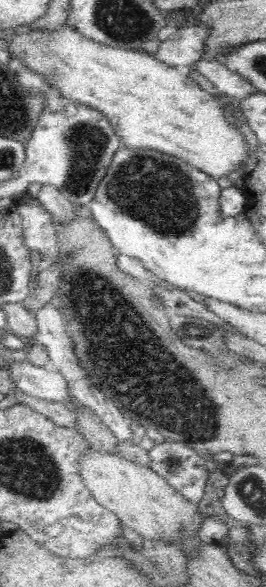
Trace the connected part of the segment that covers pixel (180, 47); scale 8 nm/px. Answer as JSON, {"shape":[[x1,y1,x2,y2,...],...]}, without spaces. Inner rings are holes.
{"shape":[[196,24,177,31,169,38,160,41,158,50,153,56,167,65,179,69,193,66,202,55,202,47,207,37,208,29]]}

